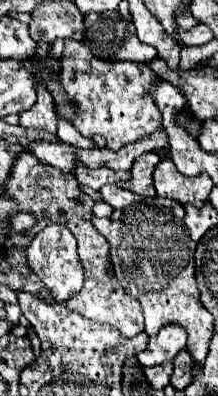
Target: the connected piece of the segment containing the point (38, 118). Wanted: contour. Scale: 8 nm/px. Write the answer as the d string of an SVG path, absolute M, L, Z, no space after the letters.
M38 87L38 101L32 105L32 109L20 113L20 125L28 129L42 129L52 135L56 133L58 121L54 110L54 99L44 87Z

